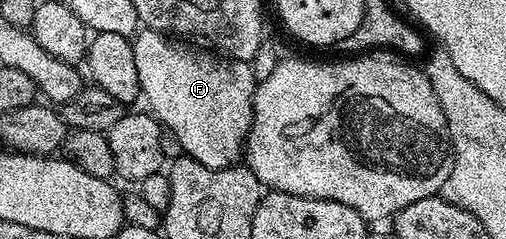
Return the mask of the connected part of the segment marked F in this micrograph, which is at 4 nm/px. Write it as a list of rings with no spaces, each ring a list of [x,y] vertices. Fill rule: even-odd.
[[[149,27],[136,32],[131,45],[139,90],[155,119],[172,132],[184,153],[201,162],[201,166],[232,167],[244,151],[251,119],[255,117],[257,81],[252,65],[200,50],[187,42],[176,42]]]

